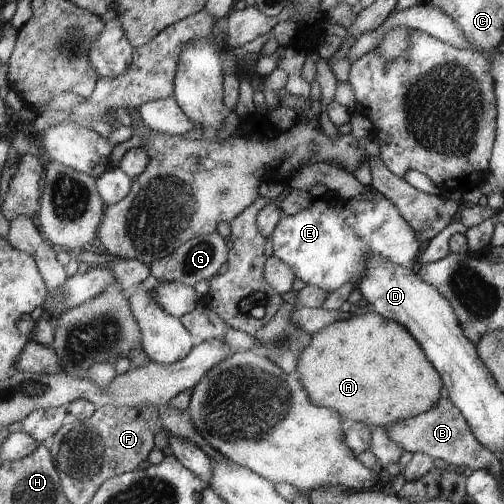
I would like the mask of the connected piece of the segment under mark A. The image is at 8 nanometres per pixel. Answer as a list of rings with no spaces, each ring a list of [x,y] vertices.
[[[378,313],[352,315],[329,324],[312,336],[309,344],[300,351],[296,371],[312,402],[319,407],[338,411],[346,425],[362,423],[375,427],[388,426],[425,413],[437,405],[445,393],[441,375],[418,344],[405,326]]]

